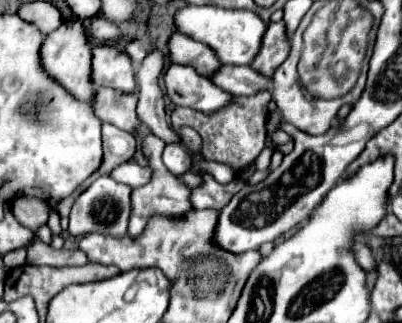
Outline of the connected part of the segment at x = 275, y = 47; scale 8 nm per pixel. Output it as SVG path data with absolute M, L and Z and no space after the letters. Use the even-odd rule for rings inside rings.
M269 24L265 30L265 36L261 40L259 54L249 64L257 74L263 74L265 78L273 78L273 72L287 60L289 56L289 42L285 40L285 24Z

